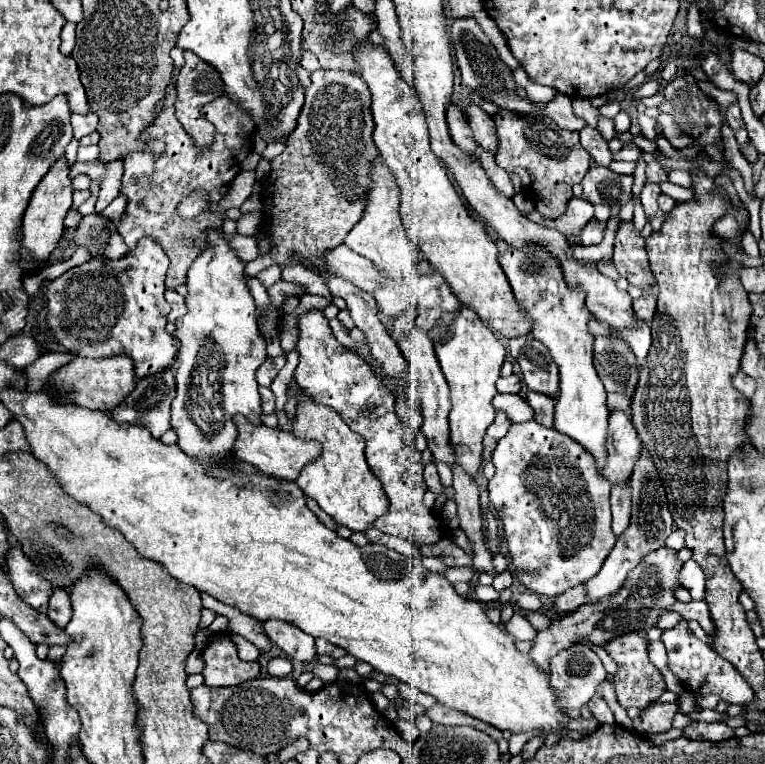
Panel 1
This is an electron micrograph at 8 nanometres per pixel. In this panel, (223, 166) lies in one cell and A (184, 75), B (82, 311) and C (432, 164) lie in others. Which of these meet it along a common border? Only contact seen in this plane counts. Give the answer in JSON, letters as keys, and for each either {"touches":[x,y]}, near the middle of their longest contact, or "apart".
{"A":{"touches":[201,115]},"B":{"touches":[162,250]},"C":"apart"}

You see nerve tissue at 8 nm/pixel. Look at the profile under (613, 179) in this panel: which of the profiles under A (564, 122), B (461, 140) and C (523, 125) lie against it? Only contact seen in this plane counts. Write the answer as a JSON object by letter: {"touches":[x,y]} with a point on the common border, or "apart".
{"A":"apart","B":"apart","C":{"touches":[586,173]}}

